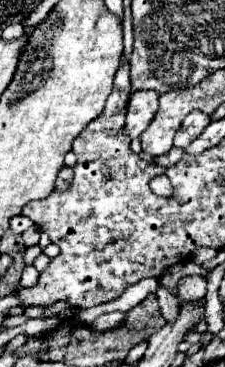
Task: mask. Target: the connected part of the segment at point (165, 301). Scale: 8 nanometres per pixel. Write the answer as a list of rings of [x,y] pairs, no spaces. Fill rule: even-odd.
[[[162,286],[158,288],[156,296],[160,300],[160,312],[162,312],[164,320],[166,322],[174,322],[174,318],[178,318],[178,314],[180,314],[180,306],[178,306],[176,298],[166,288],[162,288]]]

